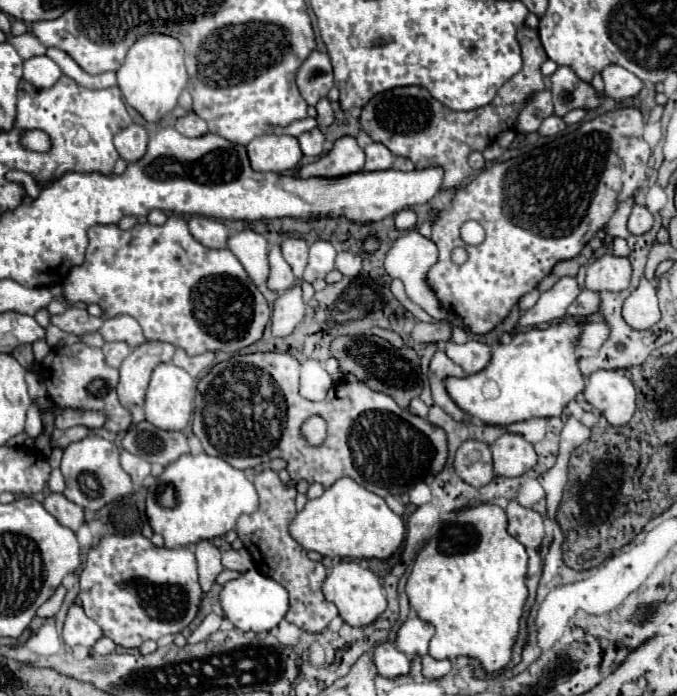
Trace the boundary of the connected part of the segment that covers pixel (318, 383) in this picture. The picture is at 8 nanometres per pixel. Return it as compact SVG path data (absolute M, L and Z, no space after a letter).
M305 360L301 364L301 396L313 402L319 402L327 396L333 380L329 372L317 360Z

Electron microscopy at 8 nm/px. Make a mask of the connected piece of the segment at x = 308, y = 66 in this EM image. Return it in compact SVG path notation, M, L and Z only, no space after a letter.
M313 52L297 72L297 86L307 104L315 106L319 98L333 88L333 68L325 52Z

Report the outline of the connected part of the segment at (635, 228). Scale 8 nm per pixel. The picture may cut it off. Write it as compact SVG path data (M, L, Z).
M635 204L633 212L629 216L629 230L631 230L631 234L645 234L645 232L651 230L651 226L653 226L653 214L645 206Z

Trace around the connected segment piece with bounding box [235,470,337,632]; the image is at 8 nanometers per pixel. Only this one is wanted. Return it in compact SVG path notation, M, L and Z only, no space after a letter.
M263 470L253 480L255 490L259 494L259 508L253 514L241 514L235 526L239 540L251 552L257 570L275 582L279 582L289 592L289 612L285 620L299 626L305 632L321 632L327 624L337 616L337 606L327 602L321 584L325 582L325 566L321 562L311 562L307 558L307 550L303 550L289 534L289 524L295 518L295 482L291 486L283 486L277 472Z

